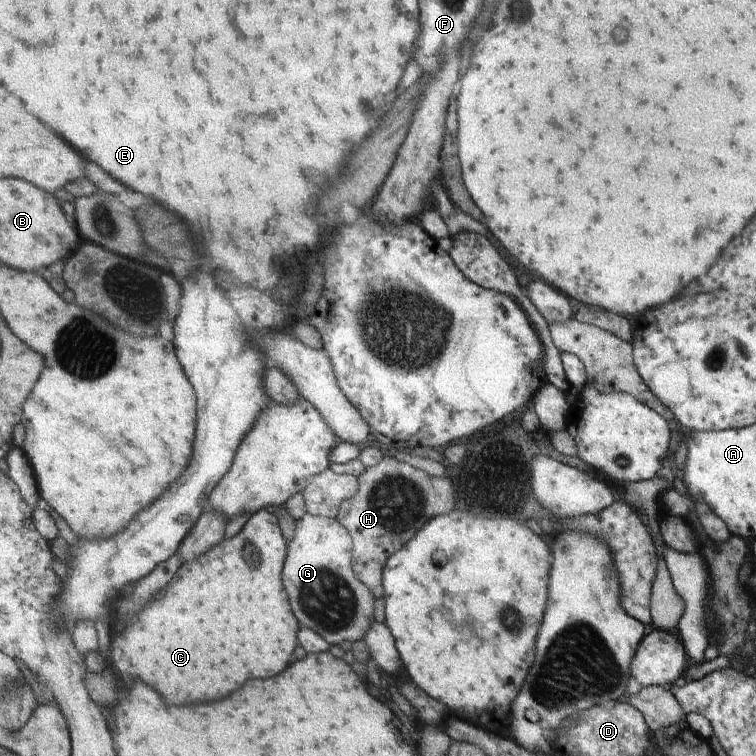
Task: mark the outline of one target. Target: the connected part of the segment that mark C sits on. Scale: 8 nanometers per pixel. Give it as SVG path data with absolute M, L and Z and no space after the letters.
M263 509L250 517L238 535L181 567L138 615L127 620L124 630L121 622L113 624L109 657L119 679L128 687L131 680L139 678L161 690L161 696L169 704L197 704L223 700L251 678L273 678L281 674L295 660L293 654L301 628L284 586L288 545L280 518Z

